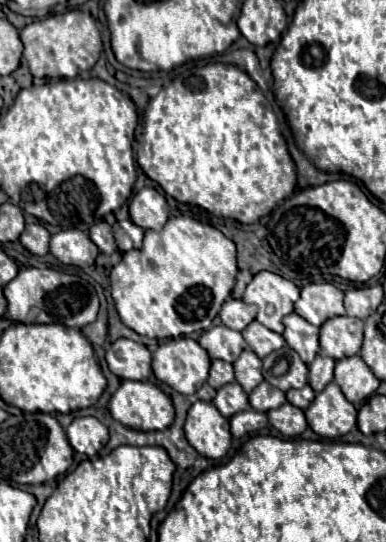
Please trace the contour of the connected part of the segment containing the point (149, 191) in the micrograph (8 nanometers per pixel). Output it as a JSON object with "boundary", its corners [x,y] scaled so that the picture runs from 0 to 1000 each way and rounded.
{"boundary":[[[368,347],[337,369],[337,402],[373,424],[415,424],[435,406],[430,365],[399,347]]]}

